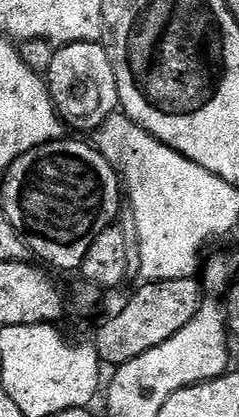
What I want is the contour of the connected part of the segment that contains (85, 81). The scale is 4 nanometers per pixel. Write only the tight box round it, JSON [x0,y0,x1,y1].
[46,43,120,133]

